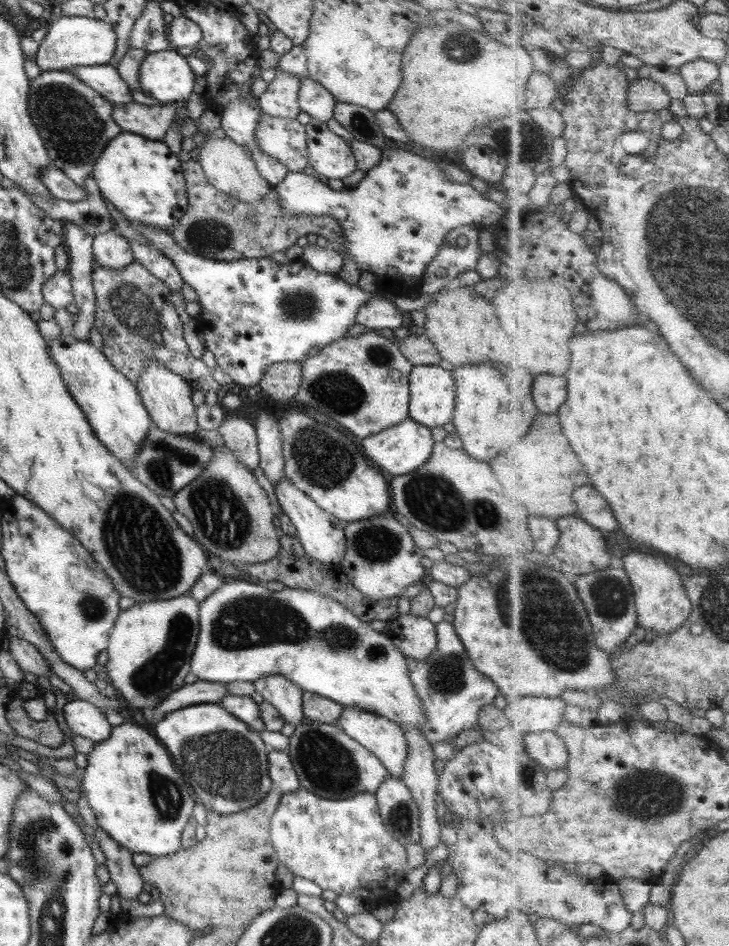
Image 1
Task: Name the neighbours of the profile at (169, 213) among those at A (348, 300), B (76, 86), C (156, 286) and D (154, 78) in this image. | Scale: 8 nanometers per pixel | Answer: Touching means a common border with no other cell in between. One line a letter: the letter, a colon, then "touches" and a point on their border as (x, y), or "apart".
A: touches (146, 224)
B: touches (101, 150)
C: apart
D: apart

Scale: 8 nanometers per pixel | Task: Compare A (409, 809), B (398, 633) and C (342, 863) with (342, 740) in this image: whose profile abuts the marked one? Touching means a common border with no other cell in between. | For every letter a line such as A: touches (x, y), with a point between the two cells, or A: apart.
A: touches (379, 783)
B: apart
C: touches (334, 799)

